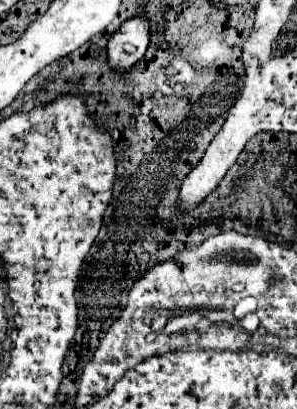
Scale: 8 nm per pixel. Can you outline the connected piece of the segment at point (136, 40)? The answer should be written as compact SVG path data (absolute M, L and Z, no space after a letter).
M129 17L107 41L109 67L125 75L137 61L143 59L149 45L149 21L147 17Z

